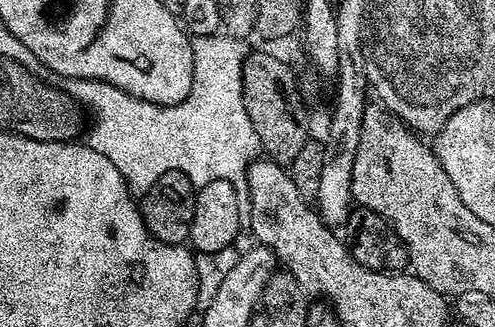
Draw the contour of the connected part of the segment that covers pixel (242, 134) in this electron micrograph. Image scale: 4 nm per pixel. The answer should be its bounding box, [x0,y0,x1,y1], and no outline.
[66,32,261,196]

